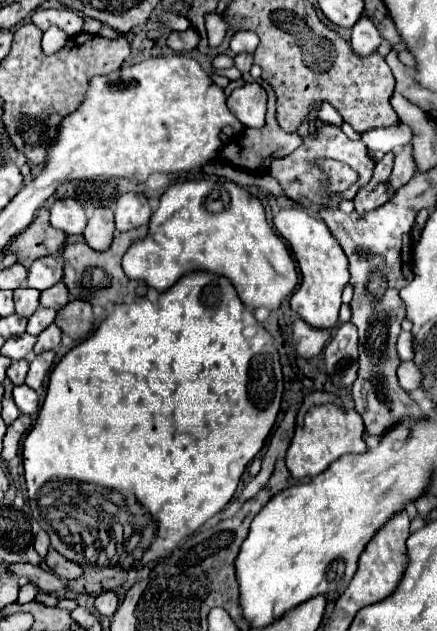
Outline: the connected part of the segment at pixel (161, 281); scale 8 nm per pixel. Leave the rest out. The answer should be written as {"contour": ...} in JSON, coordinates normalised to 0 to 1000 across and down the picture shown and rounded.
{"contour":[[[426,285],[394,292],[371,307],[366,330],[343,345],[339,374],[325,384],[297,390],[297,396],[284,403],[279,425],[293,441],[325,444],[362,463],[380,463],[435,431],[490,431],[531,447],[563,485],[613,491],[636,491],[645,475],[659,472],[659,466],[668,466],[682,453],[677,418],[654,387],[609,352],[604,326],[568,301],[526,285]]]}

